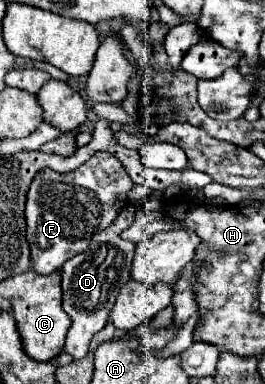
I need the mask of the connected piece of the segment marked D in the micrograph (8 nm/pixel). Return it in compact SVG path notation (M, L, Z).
M129 204L121 210L121 214L117 216L117 220L97 232L91 242L89 248L77 256L73 256L71 260L67 260L67 264L63 264L61 268L61 286L63 286L63 310L69 314L71 318L71 328L67 334L67 342L65 342L65 352L71 354L73 358L83 358L87 356L87 348L91 338L105 328L105 324L109 322L109 312L115 304L115 298L121 290L121 286L131 280L131 260L135 258L135 242L123 240L121 232L125 228L129 228L135 220L135 204Z

